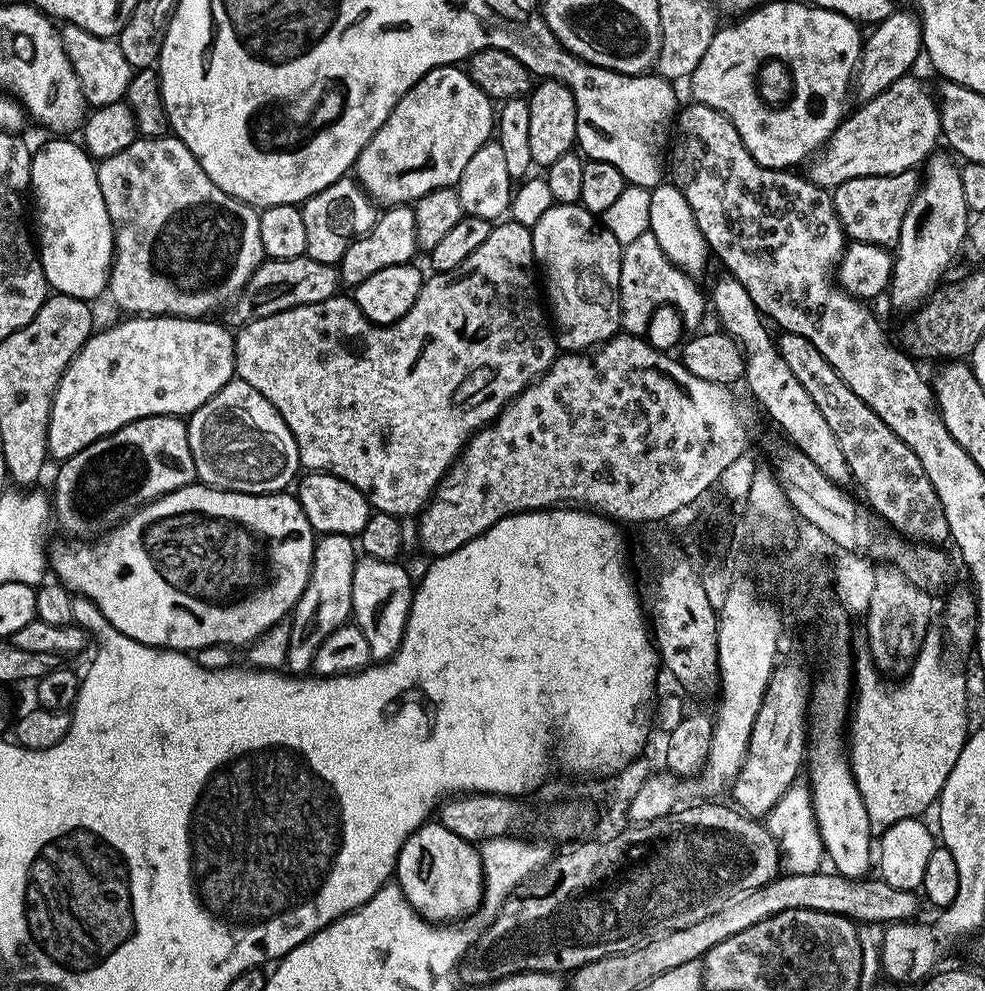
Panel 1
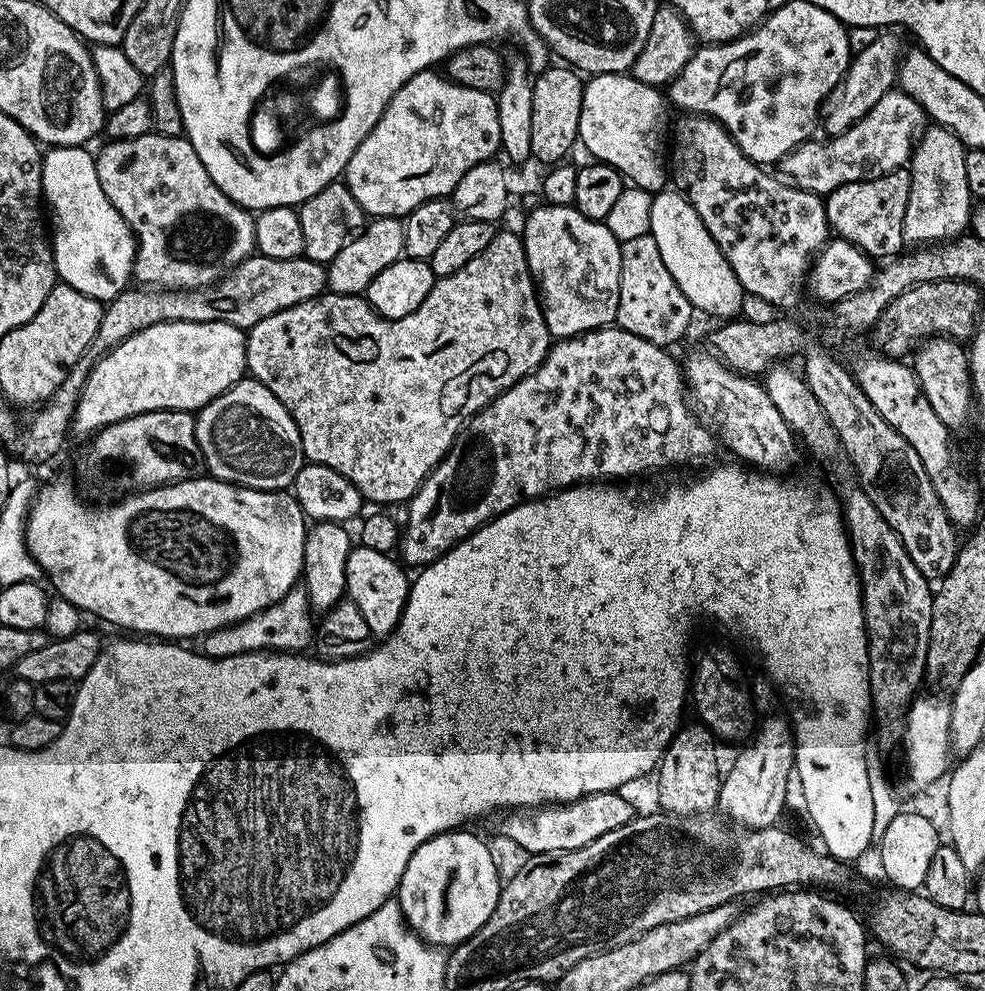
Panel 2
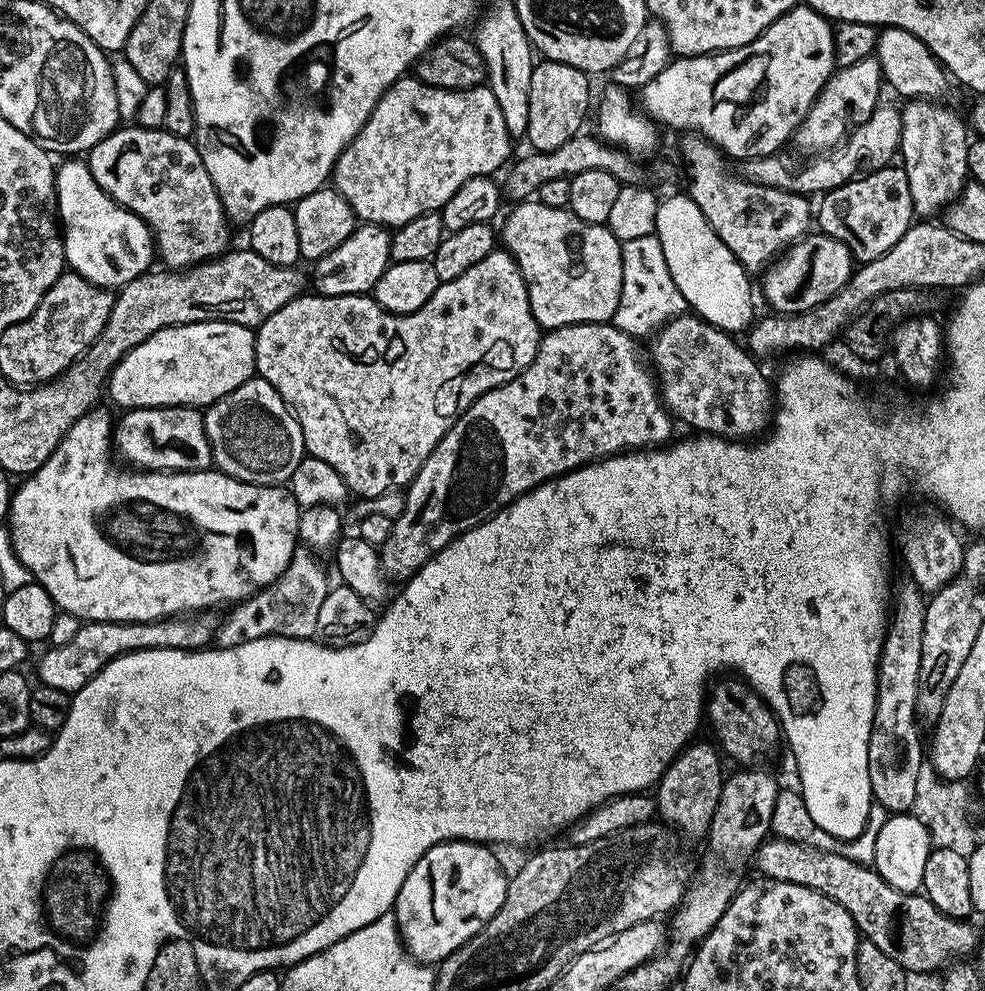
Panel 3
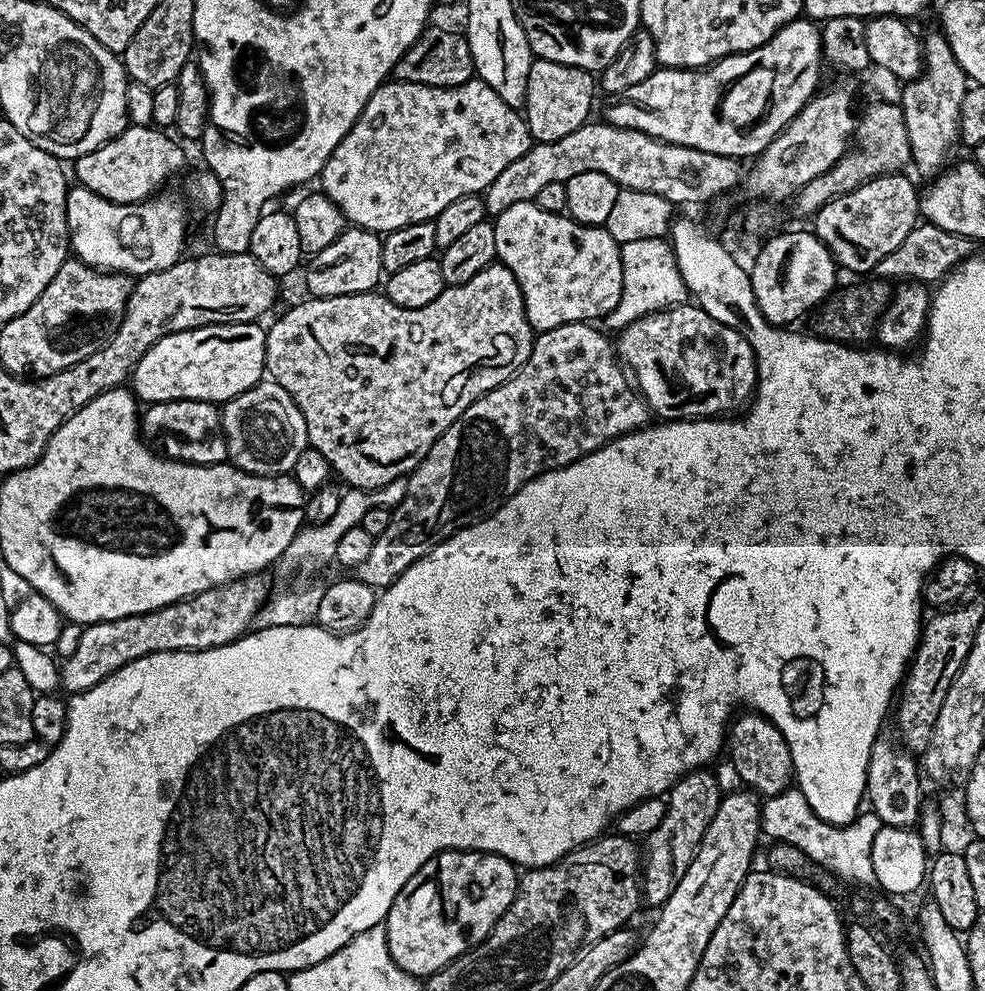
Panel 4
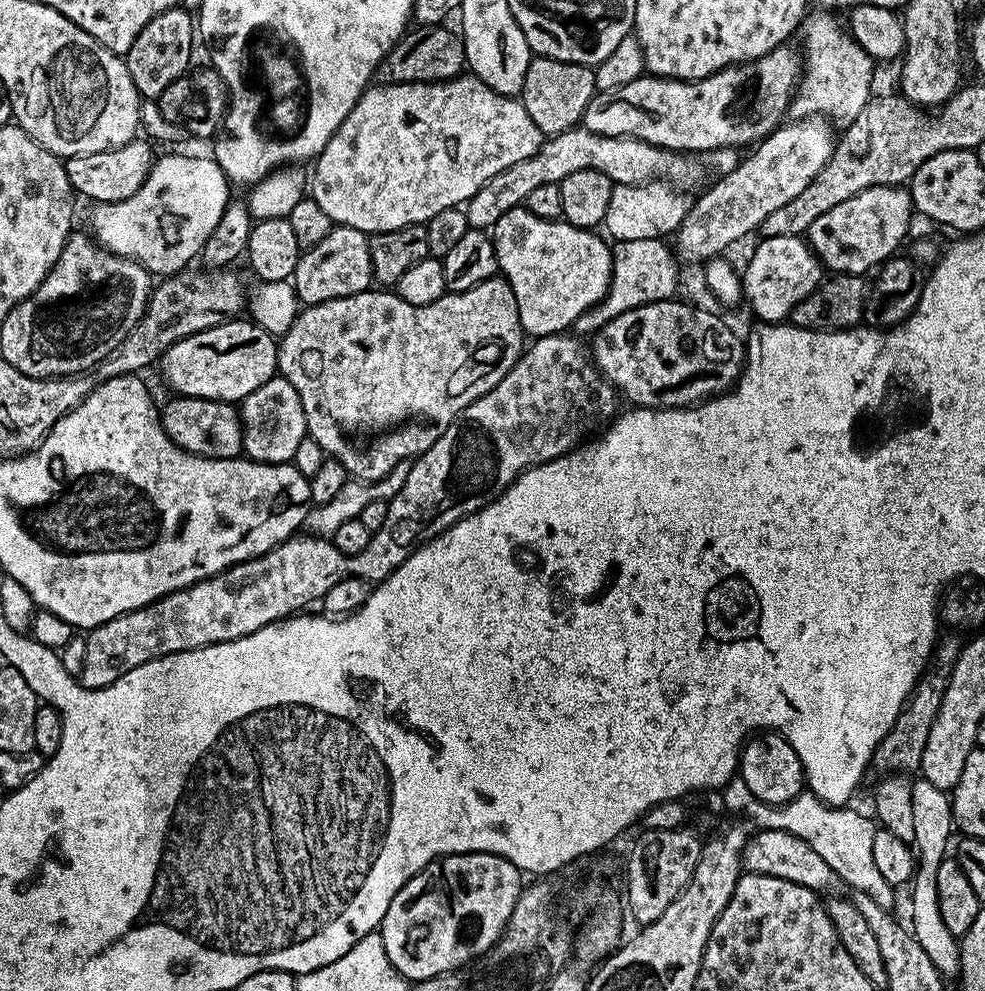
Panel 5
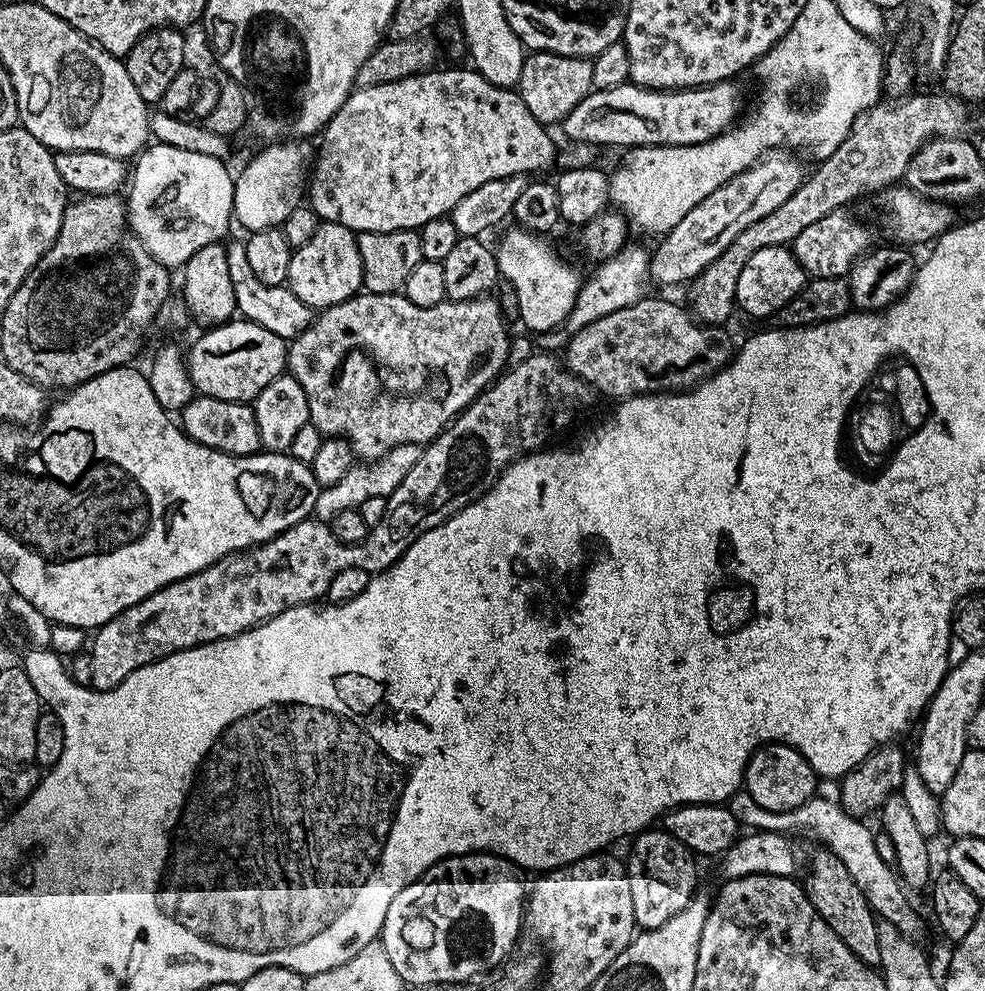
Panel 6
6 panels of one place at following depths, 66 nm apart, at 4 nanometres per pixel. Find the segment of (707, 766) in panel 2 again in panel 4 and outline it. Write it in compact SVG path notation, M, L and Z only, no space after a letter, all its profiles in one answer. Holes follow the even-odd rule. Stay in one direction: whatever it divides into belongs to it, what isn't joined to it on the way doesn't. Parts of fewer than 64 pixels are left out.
M697 770L688 772L681 780L676 781L673 788L666 793L668 813L666 818L646 838L648 852L642 856L642 898L653 908L664 904L666 898L674 890L680 876L694 862L694 854L706 834L706 826L710 826L710 818L718 814L721 791L716 781L715 771Z

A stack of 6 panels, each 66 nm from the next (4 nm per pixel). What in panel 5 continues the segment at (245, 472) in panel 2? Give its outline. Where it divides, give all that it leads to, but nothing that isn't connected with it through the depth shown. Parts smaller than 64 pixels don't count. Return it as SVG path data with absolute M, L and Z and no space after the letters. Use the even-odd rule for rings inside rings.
M279 374L267 380L244 400L239 401L240 424L244 427L243 455L259 464L286 464L295 458L295 450L302 442L308 427L298 398L298 390Z

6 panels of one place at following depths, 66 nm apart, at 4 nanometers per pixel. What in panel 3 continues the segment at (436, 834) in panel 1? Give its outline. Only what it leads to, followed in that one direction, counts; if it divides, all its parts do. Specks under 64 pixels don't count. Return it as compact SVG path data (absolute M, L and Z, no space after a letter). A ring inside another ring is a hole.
M470 840L436 844L410 870L394 905L396 926L408 953L425 966L445 960L474 938L506 902L509 877L504 876L491 847Z

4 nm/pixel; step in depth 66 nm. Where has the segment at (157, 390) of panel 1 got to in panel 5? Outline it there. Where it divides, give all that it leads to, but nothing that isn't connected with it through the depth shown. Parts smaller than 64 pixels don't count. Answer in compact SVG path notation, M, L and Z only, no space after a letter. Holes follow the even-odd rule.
M233 318L222 324L216 324L213 328L196 332L193 336L182 338L174 346L166 349L162 357L164 376L168 379L169 386L173 388L171 391L181 396L201 396L207 400L239 402L254 390L258 390L258 386L262 386L277 375L277 347L277 337L262 330L251 319Z

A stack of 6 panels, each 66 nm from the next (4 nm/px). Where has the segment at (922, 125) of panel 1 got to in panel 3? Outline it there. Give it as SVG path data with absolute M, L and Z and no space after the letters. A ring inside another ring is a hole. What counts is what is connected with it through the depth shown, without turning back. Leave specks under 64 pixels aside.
M878 106L861 124L855 125L844 138L844 143L836 145L830 152L817 154L807 162L799 164L797 157L759 156L753 160L742 160L738 164L739 175L755 184L765 184L781 188L787 192L797 192L800 196L823 194L838 186L856 179L861 174L876 172L889 167L897 159L900 150L900 114L901 109Z

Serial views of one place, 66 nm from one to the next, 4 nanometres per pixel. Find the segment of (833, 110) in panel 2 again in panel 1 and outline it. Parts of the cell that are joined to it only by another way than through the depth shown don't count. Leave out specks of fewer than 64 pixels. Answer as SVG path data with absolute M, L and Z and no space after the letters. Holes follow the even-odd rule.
M901 10L879 21L872 33L867 33L862 44L860 63L856 65L854 96L857 101L873 100L894 81L913 71L916 59L924 52L924 35L920 29L920 17L912 10Z

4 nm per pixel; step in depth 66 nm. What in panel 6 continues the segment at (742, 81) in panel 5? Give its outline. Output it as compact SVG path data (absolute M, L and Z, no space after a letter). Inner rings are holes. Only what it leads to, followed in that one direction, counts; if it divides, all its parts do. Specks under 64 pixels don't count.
M723 80L711 84L709 88L682 88L674 92L657 92L650 88L640 88L637 84L619 84L613 88L597 88L589 92L570 114L562 121L562 129L569 136L569 141L577 144L617 144L623 150L655 146L657 144L701 144L721 136L737 123L736 115L740 112L740 88L732 80Z

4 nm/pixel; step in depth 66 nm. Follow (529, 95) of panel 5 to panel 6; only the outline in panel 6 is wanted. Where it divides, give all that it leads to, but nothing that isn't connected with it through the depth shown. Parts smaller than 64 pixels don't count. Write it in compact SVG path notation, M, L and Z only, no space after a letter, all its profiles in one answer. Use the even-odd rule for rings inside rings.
M532 52L525 55L518 91L526 110L545 126L559 125L586 98L592 87L592 61L583 56L563 56L553 52Z

